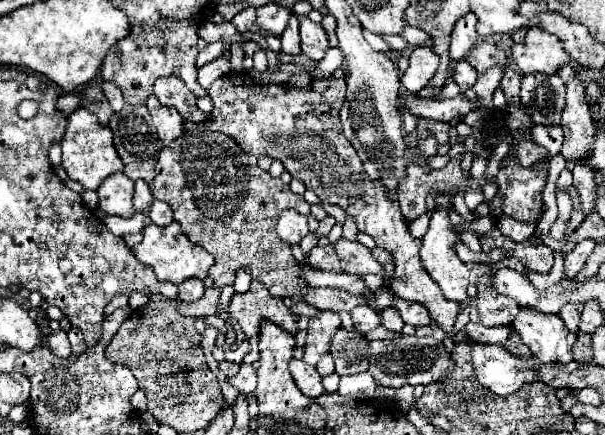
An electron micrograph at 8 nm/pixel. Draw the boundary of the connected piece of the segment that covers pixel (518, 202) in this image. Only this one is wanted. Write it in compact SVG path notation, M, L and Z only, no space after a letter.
M506 156L506 168L500 168L496 184L504 194L504 214L520 220L534 222L540 218L542 188L546 184L546 170L522 168L516 158Z

